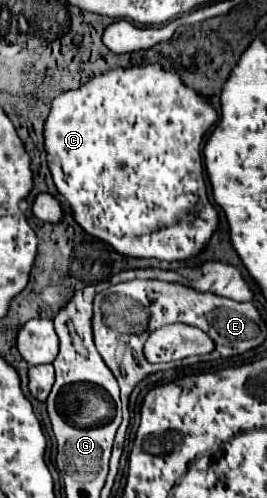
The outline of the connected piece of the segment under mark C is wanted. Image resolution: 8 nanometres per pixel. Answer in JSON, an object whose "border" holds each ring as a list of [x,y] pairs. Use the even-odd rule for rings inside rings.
{"border":[[[145,65],[145,67],[131,67],[131,69],[115,69],[107,71],[99,77],[93,77],[89,83],[81,85],[75,91],[61,93],[55,97],[51,113],[45,121],[45,149],[47,149],[47,163],[55,181],[57,191],[63,195],[67,205],[73,209],[75,221],[91,235],[103,239],[109,243],[117,253],[129,255],[129,257],[145,257],[145,259],[187,259],[195,253],[199,253],[213,231],[219,225],[219,215],[213,209],[213,205],[207,199],[205,179],[203,179],[203,161],[201,161],[201,141],[203,135],[209,131],[209,127],[217,121],[217,111],[193,89],[185,87],[179,79],[179,75],[163,71],[161,65]]]}

